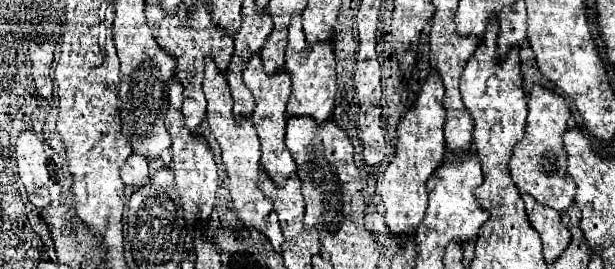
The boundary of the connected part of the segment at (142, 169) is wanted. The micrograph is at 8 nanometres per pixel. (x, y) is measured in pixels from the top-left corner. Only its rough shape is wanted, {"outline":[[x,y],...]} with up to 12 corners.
{"outline":[[132,153],[122,167],[124,183],[138,187],[148,175],[148,159]]}

